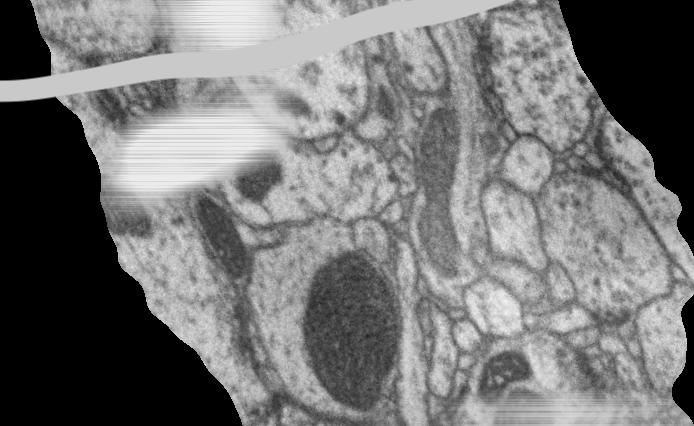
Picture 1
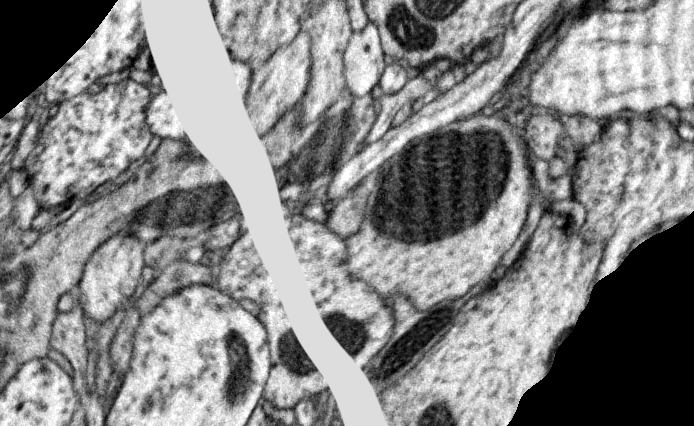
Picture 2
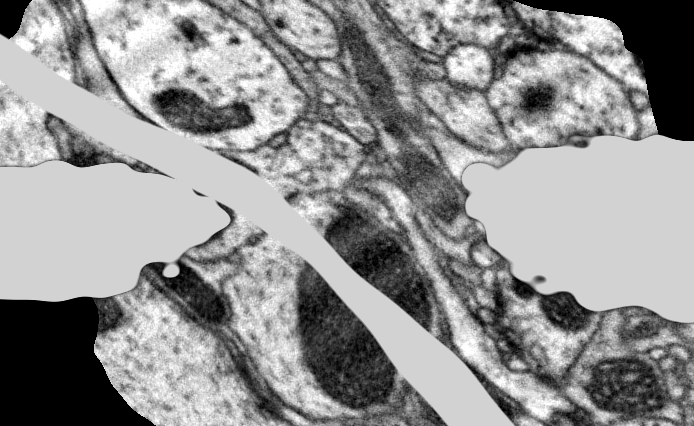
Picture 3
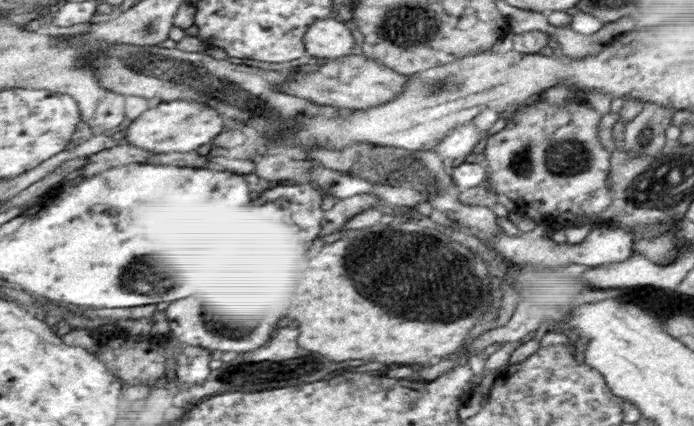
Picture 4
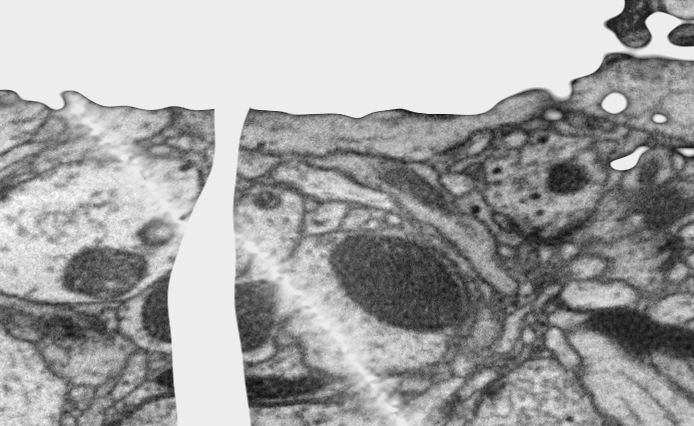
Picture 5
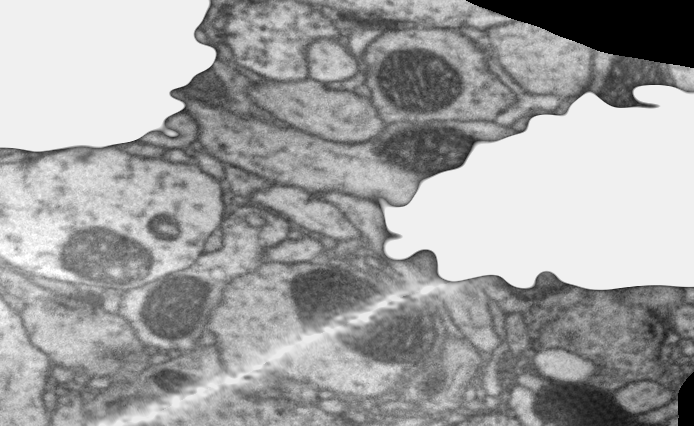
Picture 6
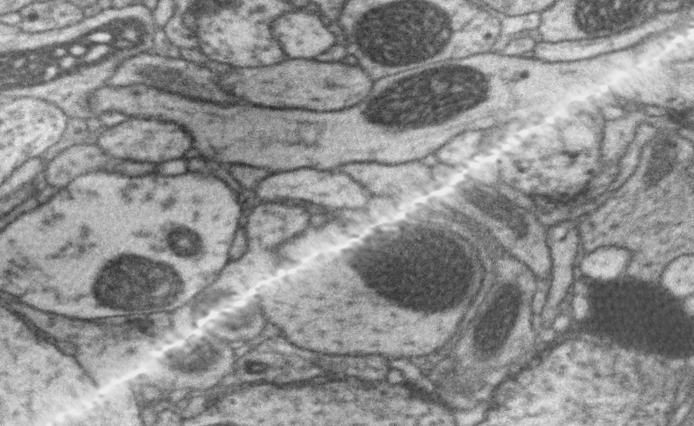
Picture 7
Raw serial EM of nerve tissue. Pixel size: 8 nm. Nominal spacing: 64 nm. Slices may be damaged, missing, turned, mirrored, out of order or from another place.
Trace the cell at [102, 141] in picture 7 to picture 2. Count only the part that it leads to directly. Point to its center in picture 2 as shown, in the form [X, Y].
[111, 275]

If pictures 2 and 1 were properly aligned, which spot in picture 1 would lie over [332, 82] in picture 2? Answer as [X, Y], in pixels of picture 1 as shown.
[488, 270]

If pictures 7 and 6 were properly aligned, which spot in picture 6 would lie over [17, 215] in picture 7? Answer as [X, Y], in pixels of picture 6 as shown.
[3, 163]

